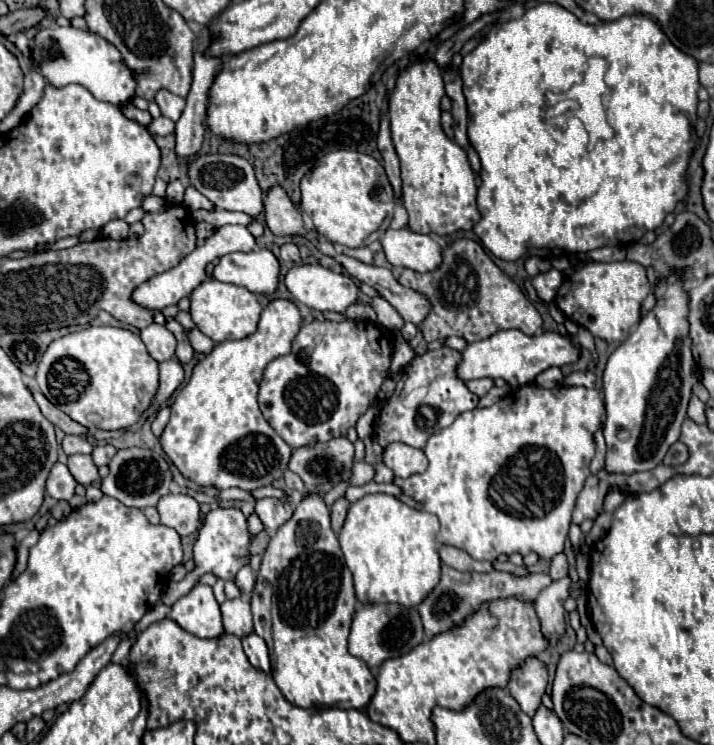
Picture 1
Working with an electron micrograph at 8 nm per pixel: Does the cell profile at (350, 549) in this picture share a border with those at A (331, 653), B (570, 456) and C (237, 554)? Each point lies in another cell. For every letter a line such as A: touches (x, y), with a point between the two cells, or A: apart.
A: touches (348, 568)
B: touches (438, 522)
C: apart

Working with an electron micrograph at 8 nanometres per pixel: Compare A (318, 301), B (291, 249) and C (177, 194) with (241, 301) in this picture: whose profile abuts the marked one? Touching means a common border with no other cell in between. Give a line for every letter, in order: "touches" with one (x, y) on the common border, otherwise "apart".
A: apart
B: apart
C: apart

